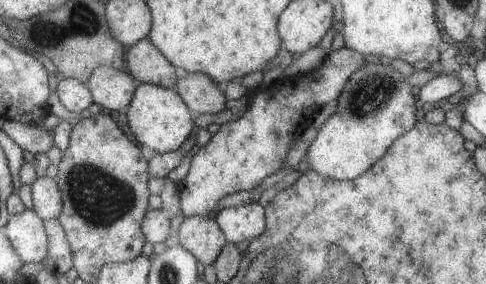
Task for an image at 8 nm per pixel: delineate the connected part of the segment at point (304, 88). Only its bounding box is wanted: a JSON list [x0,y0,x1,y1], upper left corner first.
[176,48,364,220]

